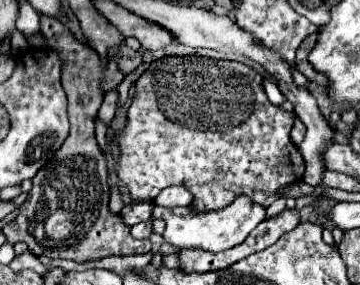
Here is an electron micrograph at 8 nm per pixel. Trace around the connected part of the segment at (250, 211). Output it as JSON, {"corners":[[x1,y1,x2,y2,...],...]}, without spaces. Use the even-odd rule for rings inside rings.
{"corners":[[239,195,231,205,227,205,225,209,217,209,217,211,209,211,209,213,191,213,187,207,177,207,177,209,167,209,167,207,153,207,153,219,163,219,165,231,163,231,163,239,167,243,171,243,175,249,183,251,183,249,201,249,201,251,209,251,209,253,219,253,225,249,231,249,239,243,243,243,247,239,247,235,265,219,265,207,253,203,249,197]]}

